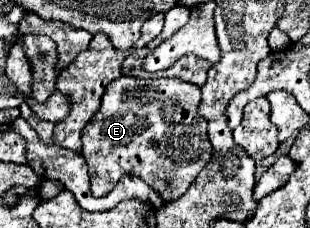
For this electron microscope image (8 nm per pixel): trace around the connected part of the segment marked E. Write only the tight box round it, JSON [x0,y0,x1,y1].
[81,75,211,201]

